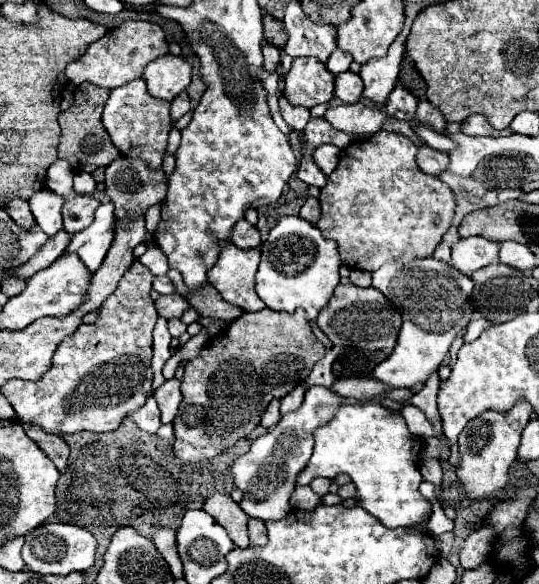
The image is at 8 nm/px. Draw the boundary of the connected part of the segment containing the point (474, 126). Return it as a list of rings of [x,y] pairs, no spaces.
[[[479,114],[477,116],[471,116],[469,122],[463,122],[461,132],[467,134],[467,136],[507,136],[507,134],[511,134],[511,130],[499,132],[499,130],[491,128],[487,124],[487,120],[483,116],[479,116]]]

